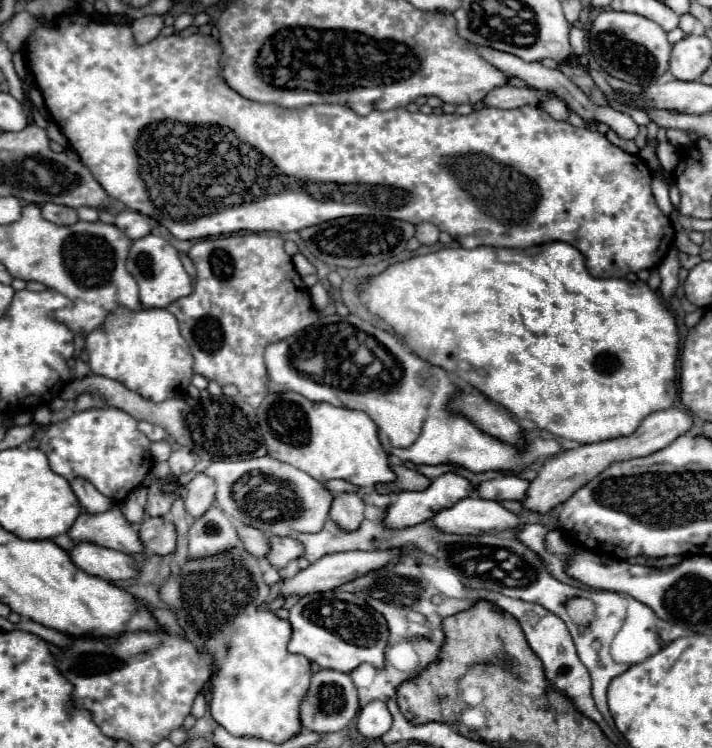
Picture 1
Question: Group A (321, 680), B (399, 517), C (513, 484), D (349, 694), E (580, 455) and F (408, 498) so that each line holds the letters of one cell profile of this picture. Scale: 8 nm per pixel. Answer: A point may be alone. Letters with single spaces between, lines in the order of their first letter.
A D
B F
C
E

